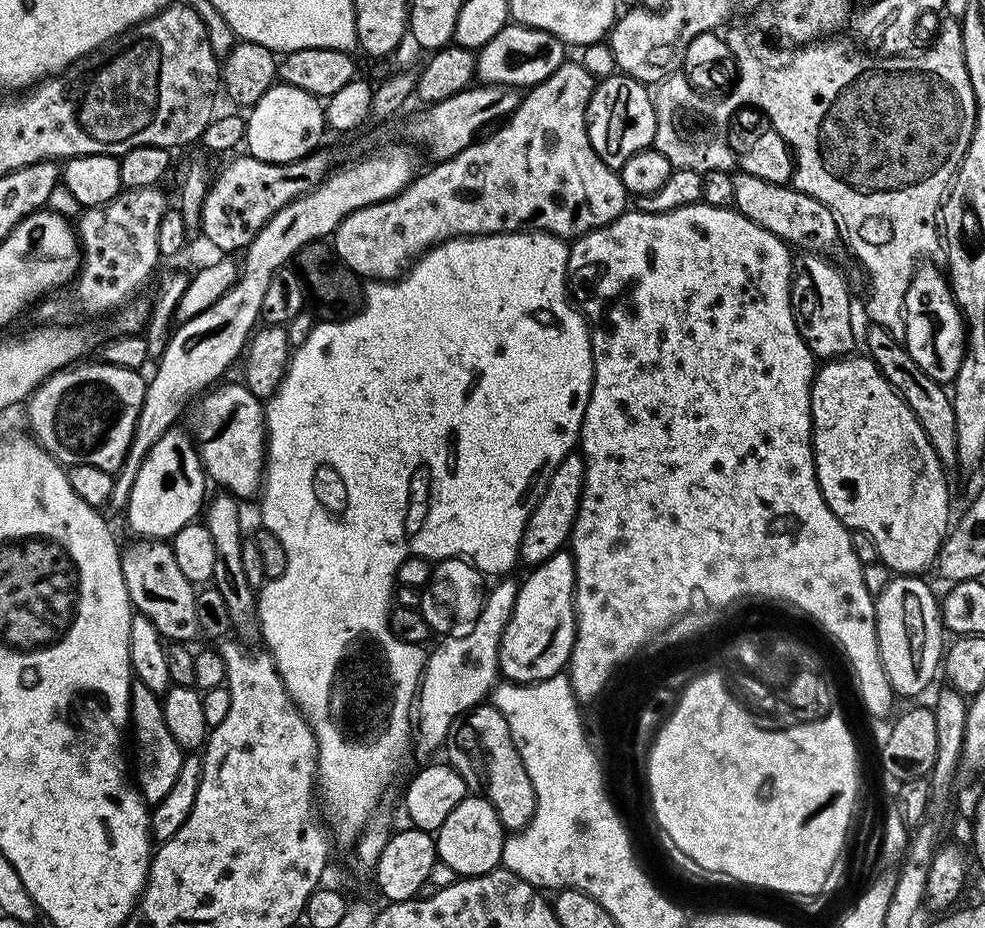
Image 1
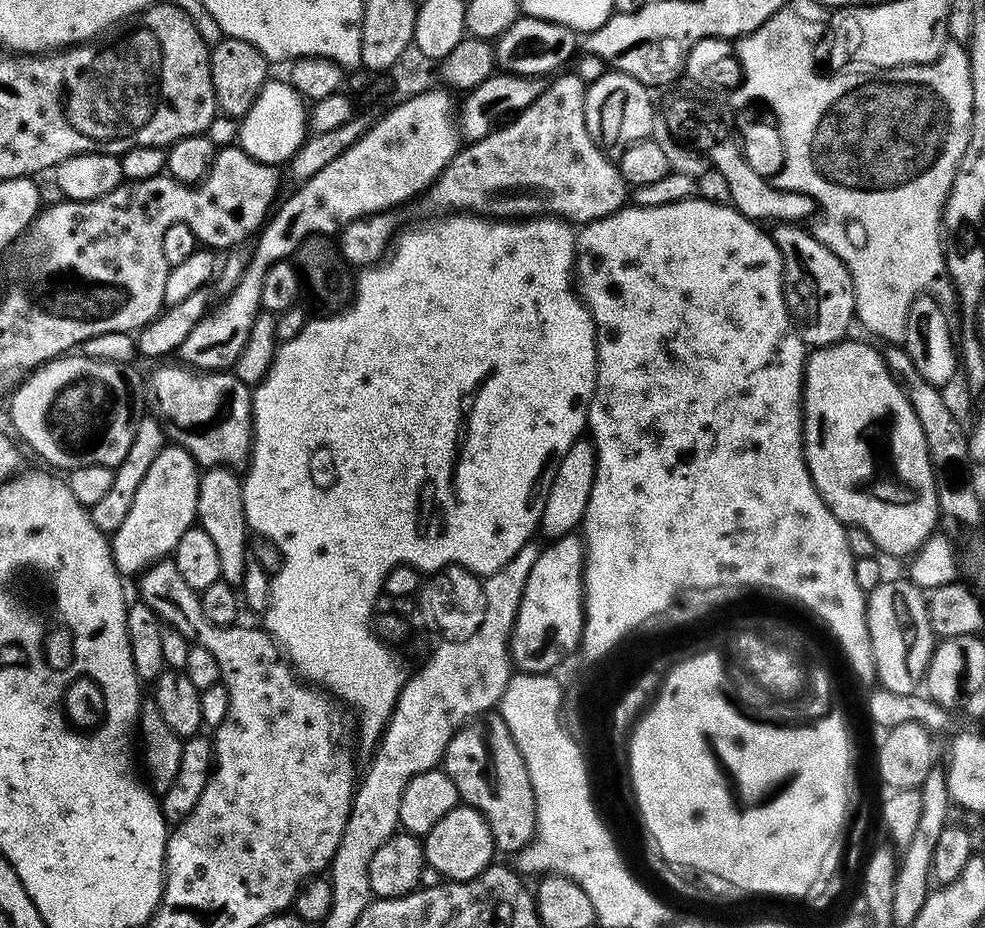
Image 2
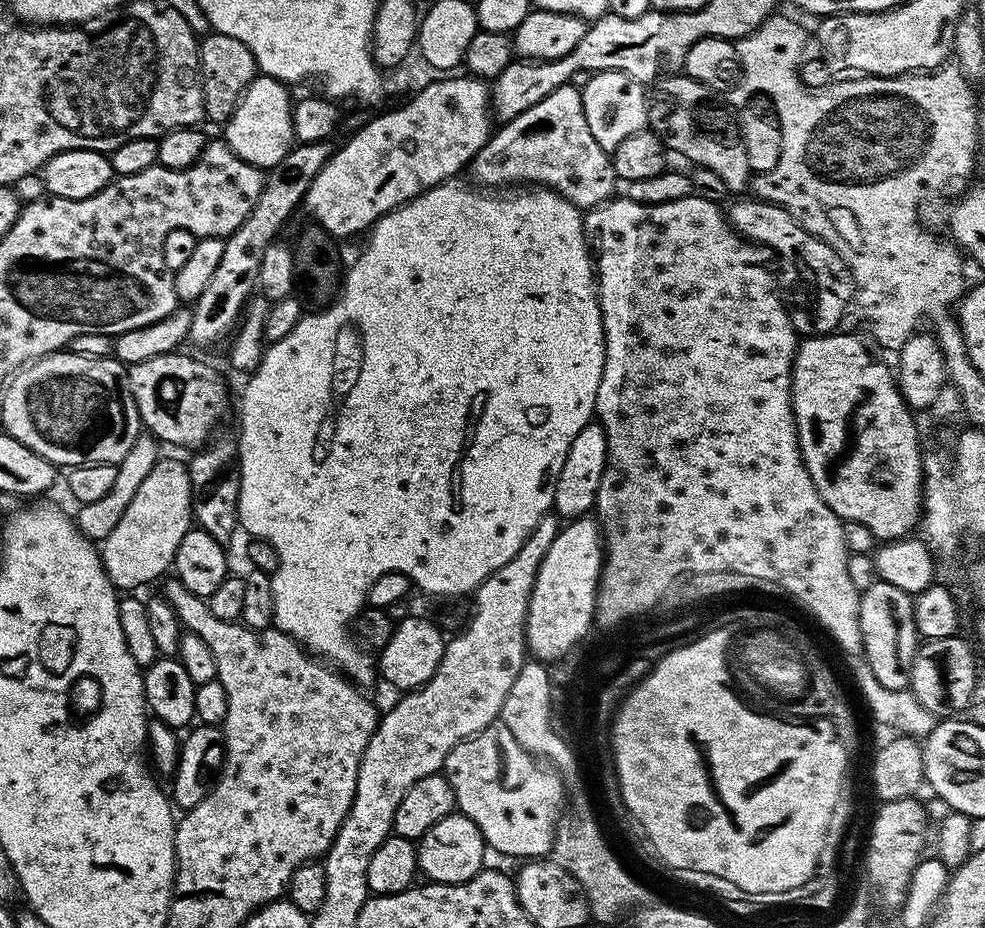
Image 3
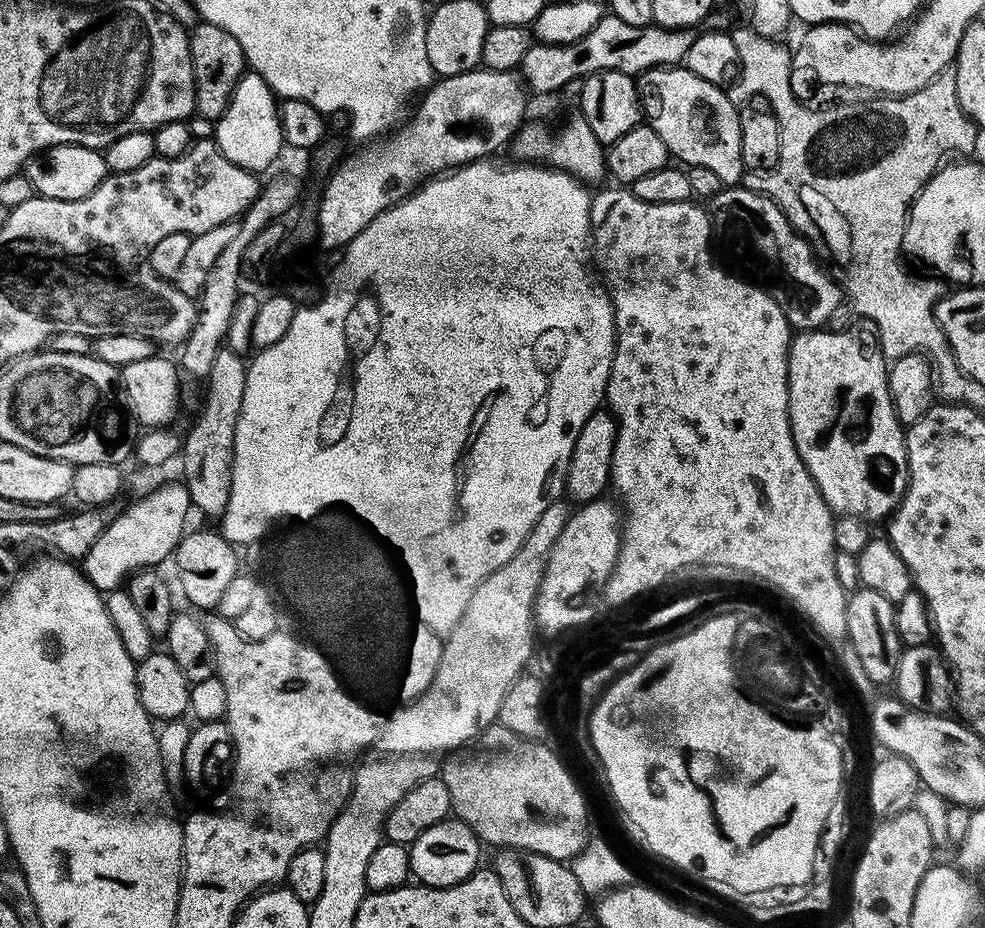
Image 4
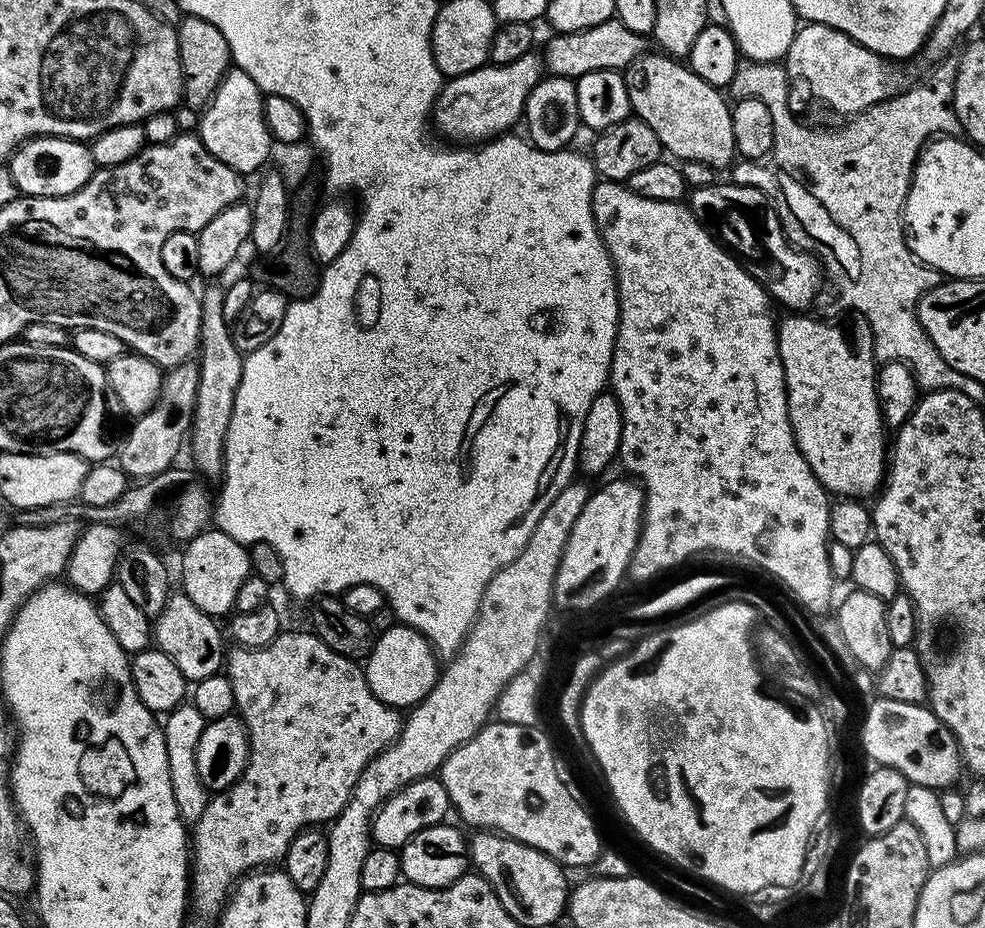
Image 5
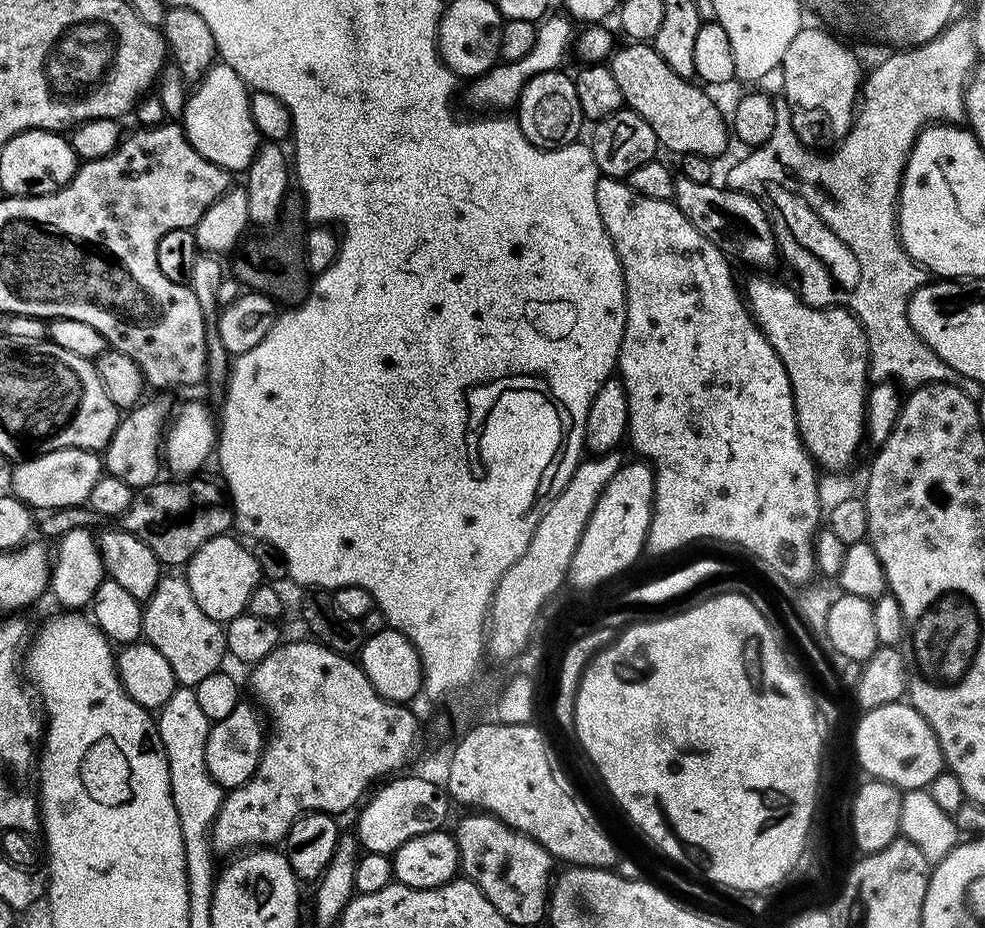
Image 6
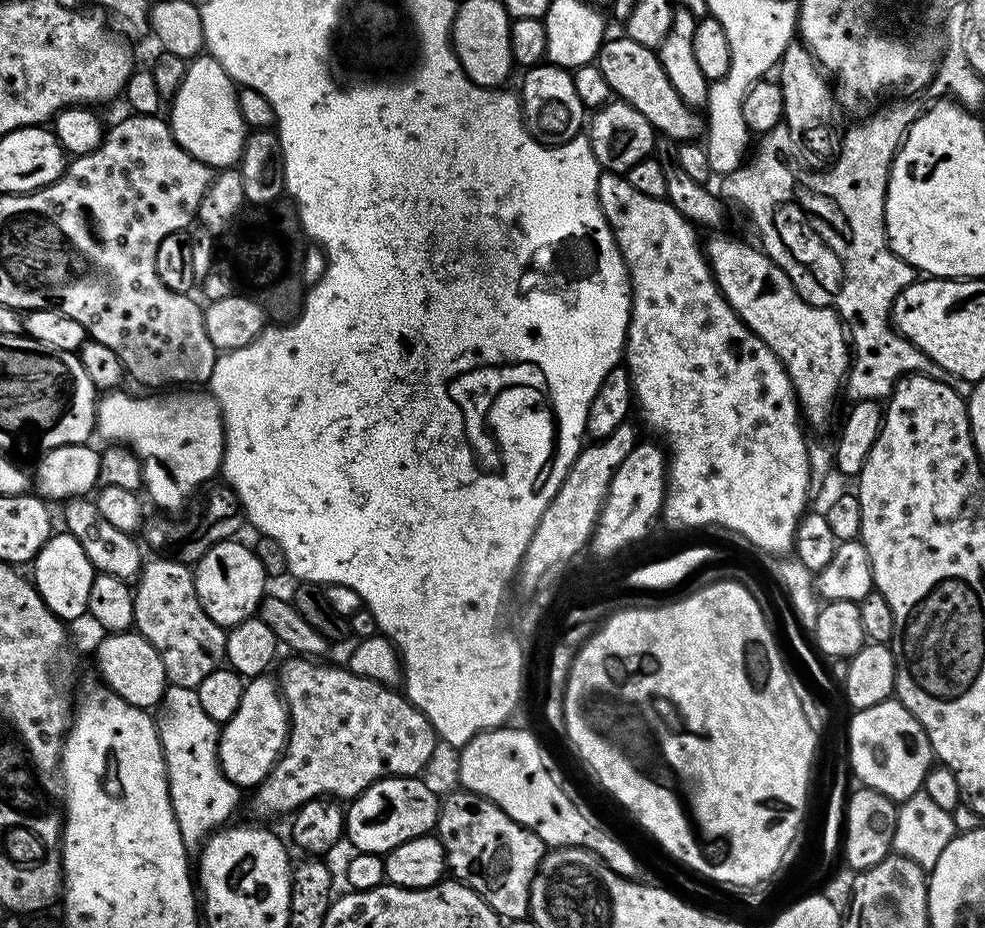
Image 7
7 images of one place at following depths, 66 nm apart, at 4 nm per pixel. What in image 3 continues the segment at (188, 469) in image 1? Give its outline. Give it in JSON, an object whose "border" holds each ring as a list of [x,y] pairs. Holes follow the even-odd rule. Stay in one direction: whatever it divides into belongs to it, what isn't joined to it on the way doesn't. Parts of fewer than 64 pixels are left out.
{"border":[[[161,462],[154,470],[150,470],[146,482],[138,486],[138,494],[134,494],[134,502],[126,506],[126,514],[122,514],[122,522],[118,522],[114,534],[110,534],[110,538],[102,541],[104,570],[108,573],[108,580],[112,587],[117,590],[123,590],[123,588],[128,588],[124,590],[138,590],[134,588],[140,588],[143,584],[150,583],[151,580],[158,579],[159,581],[165,575],[163,572],[173,567],[178,546],[188,533],[188,529],[193,527],[192,487],[187,467],[167,468],[166,464]]]}

